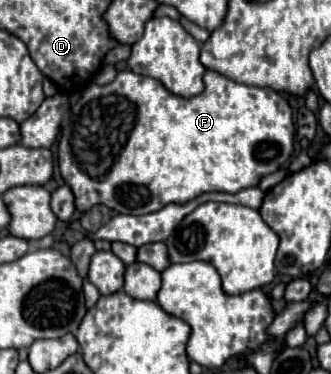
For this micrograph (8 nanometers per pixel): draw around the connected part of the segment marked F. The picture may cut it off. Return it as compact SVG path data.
M130 69L120 71L116 75L116 79L110 85L96 85L92 83L80 97L80 101L70 109L70 115L64 119L62 123L62 133L60 133L60 141L58 141L58 169L62 179L70 185L74 199L76 199L76 209L78 211L88 211L94 205L106 205L108 209L114 209L118 213L132 213L132 215L146 215L152 211L162 209L162 205L168 203L186 203L194 197L198 197L200 193L208 193L208 191L224 191L224 193L238 193L246 187L256 187L258 181L264 175L276 173L284 161L288 161L288 157L292 155L292 141L294 141L294 123L292 123L292 109L290 105L274 91L268 87L252 87L252 85L242 85L236 83L216 71L206 71L204 73L204 91L196 97L184 99L178 97L174 93L170 93L160 81L152 79L152 77L142 77L132 73Z

